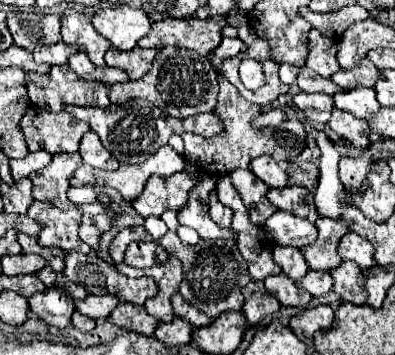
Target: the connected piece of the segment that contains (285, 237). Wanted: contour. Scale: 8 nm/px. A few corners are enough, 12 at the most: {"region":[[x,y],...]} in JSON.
{"region":[[276,210],[264,224],[280,246],[302,248],[318,230],[310,220]]}

